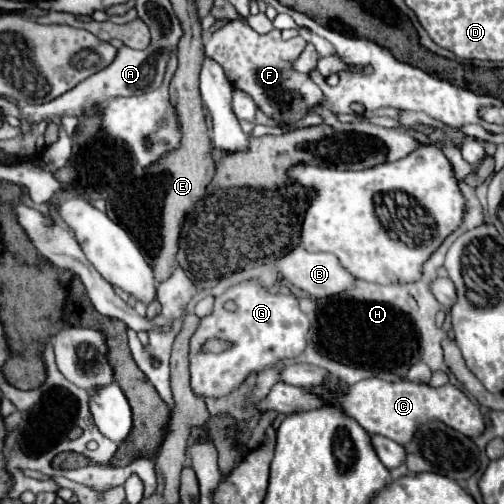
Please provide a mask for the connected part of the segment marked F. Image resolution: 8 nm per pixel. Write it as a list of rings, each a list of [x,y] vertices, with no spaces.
[[[228,21],[212,33],[212,49],[206,49],[206,57],[216,61],[224,69],[232,87],[250,95],[266,117],[286,131],[292,131],[302,117],[324,101],[322,89],[308,77],[308,73],[298,73],[292,67],[304,47],[306,41],[302,37],[286,41],[278,29],[260,35],[242,21]]]

